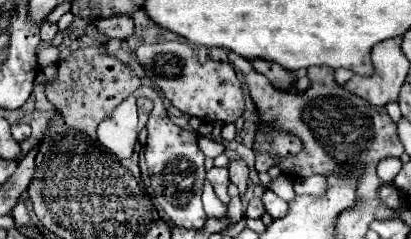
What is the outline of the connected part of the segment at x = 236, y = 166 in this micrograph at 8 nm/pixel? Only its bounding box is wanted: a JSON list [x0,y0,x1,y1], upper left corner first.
[228,160,250,196]

